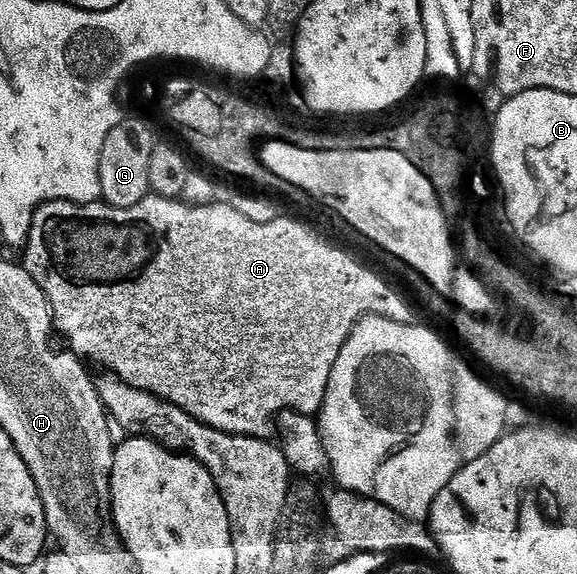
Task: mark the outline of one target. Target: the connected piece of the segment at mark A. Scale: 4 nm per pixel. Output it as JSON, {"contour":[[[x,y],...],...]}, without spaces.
{"contour":[[[179,199],[159,204],[163,206],[151,204],[114,209],[106,203],[78,205],[72,201],[48,201],[47,204],[39,206],[33,215],[27,243],[22,250],[24,253],[21,264],[29,271],[29,275],[33,275],[33,279],[42,289],[48,291],[56,289],[59,292],[59,301],[57,297],[51,302],[51,311],[58,324],[60,321],[63,325],[75,325],[79,317],[83,320],[79,328],[73,328],[71,333],[75,340],[86,342],[85,345],[89,349],[99,341],[99,357],[103,360],[104,370],[114,373],[127,385],[157,395],[163,401],[181,407],[181,411],[185,411],[210,429],[222,433],[236,433],[242,437],[270,438],[273,433],[273,422],[278,414],[286,409],[310,415],[316,412],[317,390],[331,374],[331,369],[337,363],[337,355],[357,321],[363,320],[368,315],[374,315],[387,317],[391,322],[402,325],[418,324],[419,319],[415,317],[414,311],[407,310],[406,303],[385,282],[379,280],[377,274],[370,273],[363,265],[358,265],[347,254],[350,252],[334,244],[326,245],[317,234],[310,233],[301,222],[294,221],[287,215],[281,215],[271,223],[253,223],[229,205],[188,205]]]}

